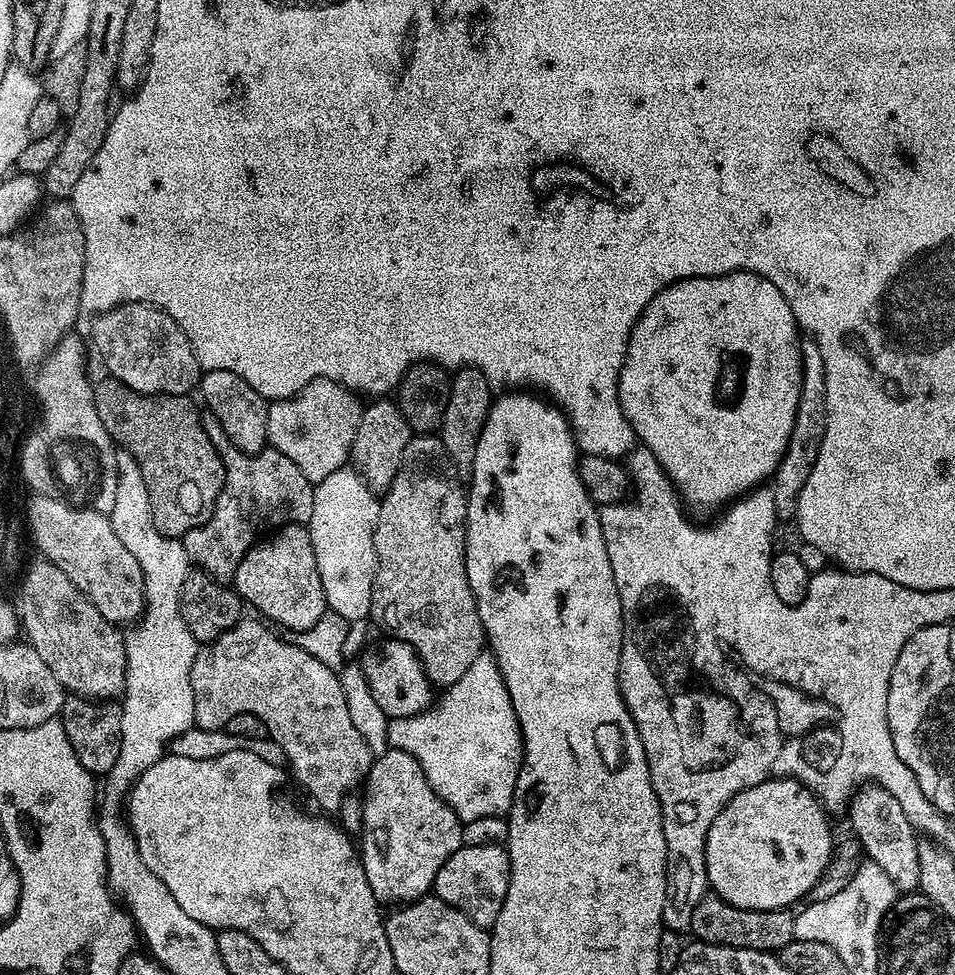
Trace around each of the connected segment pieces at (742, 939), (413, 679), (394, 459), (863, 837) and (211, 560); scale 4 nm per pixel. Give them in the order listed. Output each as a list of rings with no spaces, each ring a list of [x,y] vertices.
[[[706,894],[694,906],[691,935],[702,944],[721,944],[734,946],[742,950],[758,950],[759,952],[779,953],[790,941],[796,939],[797,921],[792,920],[791,911],[778,910],[742,910],[738,906],[730,906],[721,896]]]
[[[384,638],[380,648],[372,648],[365,654],[362,667],[363,683],[368,684],[378,706],[382,708],[389,720],[417,716],[433,703],[433,685],[424,672],[418,654],[406,642],[395,638]]]
[[[376,398],[365,407],[362,418],[358,422],[358,430],[354,434],[350,457],[351,463],[359,472],[360,477],[377,494],[387,492],[394,482],[394,478],[402,466],[402,454],[414,435],[412,427],[408,425],[402,414],[399,403],[389,400],[388,398]]]
[[[867,783],[853,792],[852,799],[846,805],[848,820],[852,823],[851,835],[860,841],[867,859],[894,882],[897,893],[907,894],[919,889],[918,882],[918,833],[910,818],[902,810],[902,802],[882,786]]]
[[[212,412],[203,413],[202,426],[224,463],[224,489],[220,491],[212,517],[182,539],[189,561],[199,571],[215,580],[228,582],[235,577],[245,554],[265,534],[285,524],[307,525],[310,514],[314,514],[314,485],[298,466],[294,466],[294,462],[290,462],[290,458],[280,456],[276,460],[260,460],[264,458],[247,456],[238,450],[238,446],[226,438],[226,430],[222,430]]]

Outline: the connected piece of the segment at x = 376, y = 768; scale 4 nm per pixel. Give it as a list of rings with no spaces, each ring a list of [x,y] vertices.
[[[389,747],[387,752],[373,759],[368,778],[362,785],[362,799],[364,831],[358,837],[358,851],[366,870],[366,882],[370,882],[370,890],[374,890],[377,900],[384,906],[411,903],[429,895],[446,858],[450,858],[450,854],[457,852],[463,845],[464,824],[458,814],[454,814],[454,810],[450,810],[450,806],[434,792],[430,782],[426,782],[426,774],[422,774],[418,758],[394,747]]]

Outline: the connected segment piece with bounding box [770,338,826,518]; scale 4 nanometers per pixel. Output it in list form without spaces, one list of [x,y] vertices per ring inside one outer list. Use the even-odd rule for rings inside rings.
[[[811,338],[801,339],[802,386],[798,394],[798,414],[794,414],[794,428],[782,454],[780,464],[770,477],[777,517],[791,517],[796,511],[796,499],[818,458],[818,446],[822,446],[822,434],[826,430],[826,366],[822,366],[822,350]]]

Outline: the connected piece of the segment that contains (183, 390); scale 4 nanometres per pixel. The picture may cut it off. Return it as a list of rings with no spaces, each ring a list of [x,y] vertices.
[[[123,304],[117,308],[110,309],[108,312],[99,313],[93,320],[96,321],[92,324],[92,340],[96,343],[96,348],[100,351],[100,356],[104,359],[105,366],[108,367],[107,375],[111,379],[122,382],[126,386],[130,386],[130,390],[141,392],[147,396],[186,396],[199,385],[202,369],[192,349],[190,338],[186,338],[182,326],[178,326],[178,322],[174,322],[174,318],[170,318],[170,314],[166,314],[162,309],[155,308],[153,304]]]

